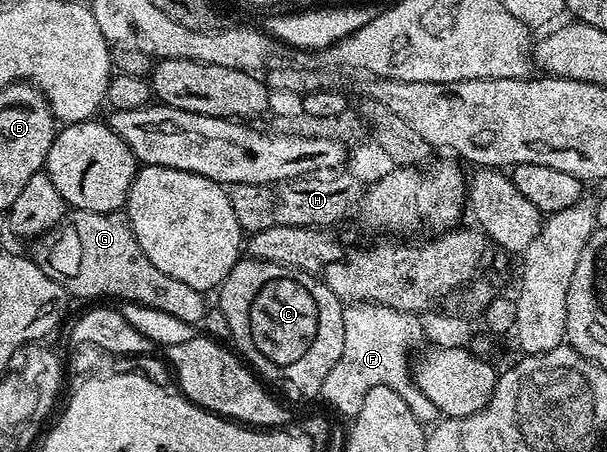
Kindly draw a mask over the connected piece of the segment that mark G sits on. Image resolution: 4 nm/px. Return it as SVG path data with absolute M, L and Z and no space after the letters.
M66 210L60 223L40 236L32 247L33 262L72 298L74 295L77 299L101 301L104 295L110 295L113 299L142 303L153 311L162 311L169 319L195 325L202 322L206 313L206 296L202 292L183 285L183 281L175 281L175 277L167 277L167 273L159 273L159 269L147 261L147 253L143 253L124 214Z

